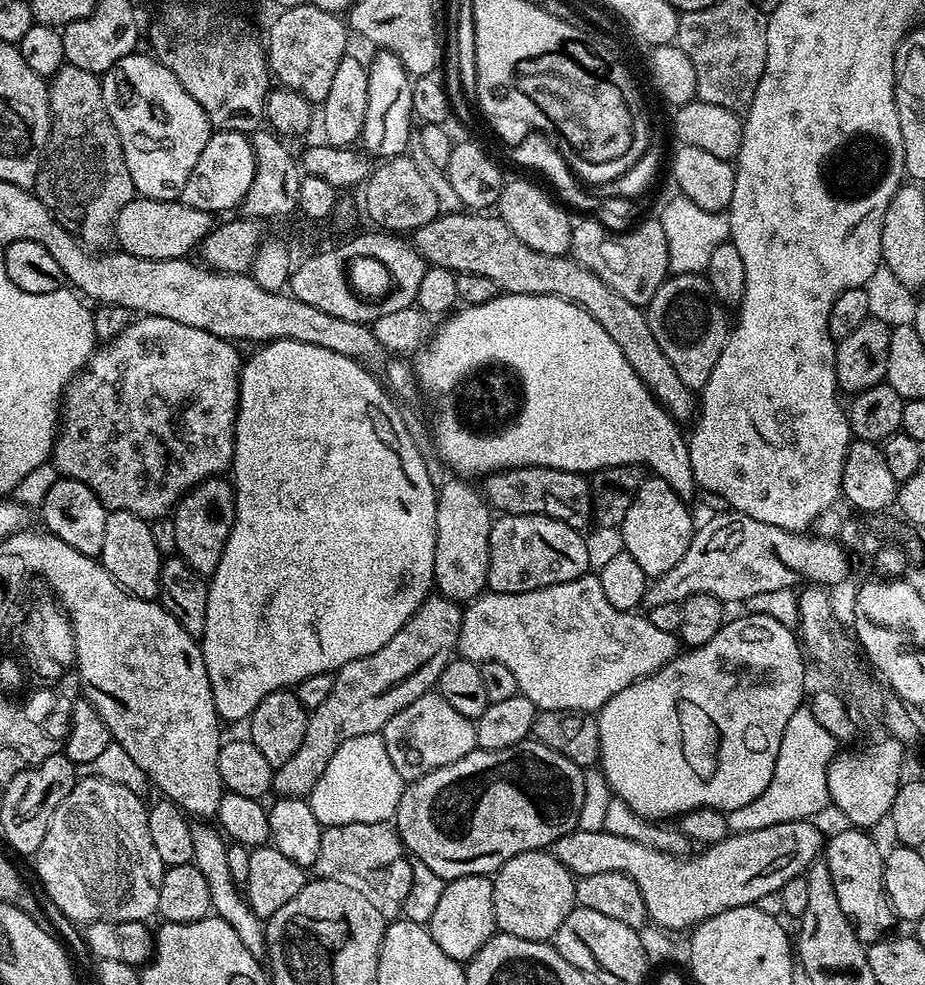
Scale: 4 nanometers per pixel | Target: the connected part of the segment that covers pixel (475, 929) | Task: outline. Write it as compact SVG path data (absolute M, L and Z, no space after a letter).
M463 876L445 883L442 899L426 925L429 934L450 958L467 962L497 931L492 880L488 876Z

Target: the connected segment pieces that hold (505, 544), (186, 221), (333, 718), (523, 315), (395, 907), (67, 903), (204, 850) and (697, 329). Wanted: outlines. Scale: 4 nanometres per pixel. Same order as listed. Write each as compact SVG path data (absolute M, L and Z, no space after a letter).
M497 515L490 530L488 588L494 592L529 592L585 575L588 544L577 529L549 516Z
M137 198L122 206L118 214L115 243L123 251L134 254L138 258L179 260L195 253L213 227L213 213L194 210L194 206L186 206L180 200Z
M439 594L429 595L411 616L404 628L374 654L354 658L334 673L334 690L322 706L311 709L306 722L306 734L302 734L302 746L294 755L282 762L272 774L272 792L277 797L299 796L306 798L314 790L318 778L322 778L334 750L350 738L366 734L378 734L398 711L414 699L424 696L436 687L436 679L442 674L448 661L453 659L458 646L460 623L464 617L461 605Z
M513 292L507 294L497 294L496 297L490 302L482 302L481 304L470 304L459 309L461 312L449 315L447 318L441 319L440 325L435 325L434 331L431 333L430 339L425 343L424 347L419 349L414 356L414 371L418 381L419 389L422 394L428 398L432 403L432 440L436 443L436 452L453 468L455 475L460 478L483 478L488 475L489 472L500 472L503 468L525 468L526 466L546 466L547 468L557 468L558 470L566 470L567 472L579 472L581 474L591 474L593 472L599 472L605 466L615 466L617 464L634 464L637 466L643 466L649 473L662 477L668 485L682 499L686 502L691 501L692 491L697 491L698 485L694 478L694 470L690 466L690 454L688 453L688 442L685 433L680 433L681 425L675 420L673 416L665 410L665 408L656 401L650 394L650 390L642 382L642 378L638 378L638 374L634 372L624 372L624 364L626 358L618 350L618 345L615 342L610 342L610 334L606 334L606 330L602 330L602 326L598 326L598 322L594 322L594 318L578 304L572 304L569 300L564 300L561 296L535 296L534 294L514 294Z
M350 822L346 826L330 826L321 831L314 872L321 880L337 880L358 890L358 894L368 899L370 906L374 906L374 910L378 910L386 918L396 918L401 915L406 894L410 890L412 860L406 855L406 849L400 842L400 835L396 833L391 823Z
M91 774L77 779L76 784L70 790L70 794L66 794L66 798L58 806L58 810L54 810L54 814L48 823L46 830L46 838L42 838L42 846L38 846L38 850L34 854L36 860L36 876L40 879L40 884L44 887L46 895L52 899L52 904L64 916L69 916L72 920L77 920L80 926L87 926L94 920L102 922L130 922L131 920L151 921L151 916L157 915L156 907L158 906L158 886L162 886L162 878L164 877L165 864L162 858L158 858L158 850L154 847L154 841L150 839L150 822L148 821L148 808L143 804L141 793L134 790L126 790L126 786L118 786L118 782L110 782L101 776L93 776Z
M196 822L192 824L190 830L190 842L194 842L192 863L198 870L202 870L202 875L206 878L206 886L210 886L212 912L226 922L230 922L234 934L238 934L242 946L246 946L246 950L250 950L250 954L254 954L258 958L263 957L266 952L264 947L265 921L257 918L254 910L250 910L247 899L238 887L238 882L230 874L230 865L226 863L229 841L222 835L219 827L208 822Z
M691 272L690 274L672 274L658 286L654 298L646 305L646 315L650 334L670 366L686 386L693 390L702 390L710 382L710 370L722 354L728 341L730 320L725 305L720 303L710 286L707 275Z

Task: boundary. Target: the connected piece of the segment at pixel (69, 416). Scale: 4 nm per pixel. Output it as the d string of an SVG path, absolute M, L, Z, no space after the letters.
M141 315L139 318L133 319L131 322L125 324L124 329L117 332L111 340L101 343L99 347L97 347L92 357L88 359L88 363L69 380L67 386L64 388L62 397L62 419L58 424L58 435L56 443L52 446L52 454L50 457L51 463L56 466L57 473L59 473L61 477L69 480L77 480L86 486L90 486L90 490L94 490L94 494L103 502L104 507L113 512L129 512L149 522L157 520L160 517L167 517L169 513L175 509L176 505L180 503L180 497L183 496L184 493L189 492L195 484L201 484L204 480L223 477L225 473L231 469L234 442L236 441L236 411L238 410L238 402L240 401L240 370L242 367L242 355L240 356L240 352L236 348L239 347L237 347L233 341L223 340L214 334L210 334L206 330L198 330L194 326L182 326L182 322L170 322L170 318Z

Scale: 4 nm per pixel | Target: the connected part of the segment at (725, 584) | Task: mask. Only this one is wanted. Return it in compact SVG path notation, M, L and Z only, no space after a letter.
M722 512L708 519L712 520L693 531L690 546L686 546L686 554L682 554L682 562L649 583L644 595L645 609L670 602L683 604L696 594L713 595L723 602L745 602L770 590L795 589L800 583L808 586L840 584L848 576L845 545L835 539L823 540L813 534L782 530L741 512Z

